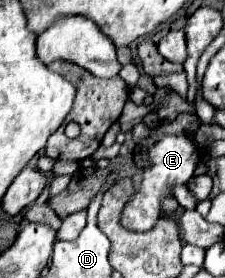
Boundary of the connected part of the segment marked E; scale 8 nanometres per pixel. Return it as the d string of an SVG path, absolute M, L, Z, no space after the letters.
M166 135L150 149L150 167L142 171L142 183L136 195L126 203L122 213L122 225L132 231L150 231L160 217L160 203L166 195L172 195L172 185L186 185L194 175L194 169L200 159L200 149L186 135Z

